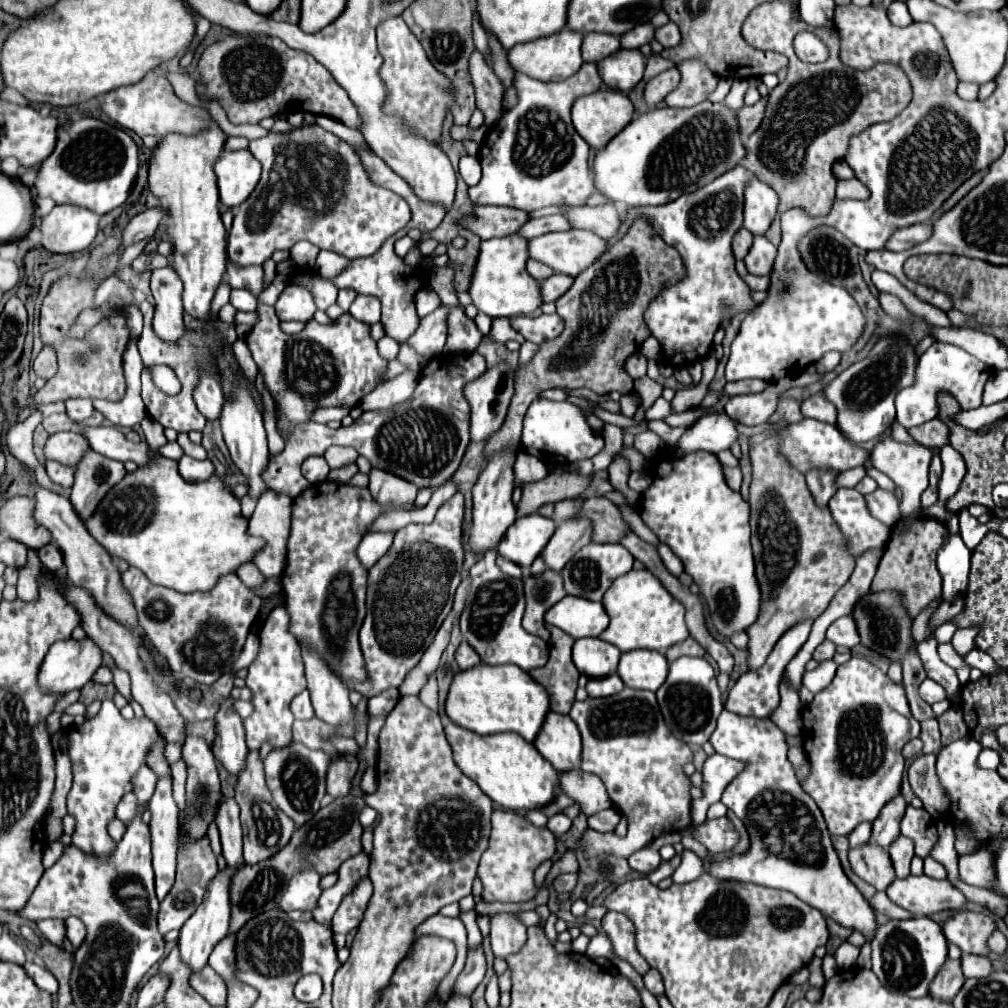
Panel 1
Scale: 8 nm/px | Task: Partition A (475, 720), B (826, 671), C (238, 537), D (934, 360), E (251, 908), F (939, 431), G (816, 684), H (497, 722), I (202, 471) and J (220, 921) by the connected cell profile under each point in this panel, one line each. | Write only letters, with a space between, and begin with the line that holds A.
A H
B G
C
D
E
F
I
J

